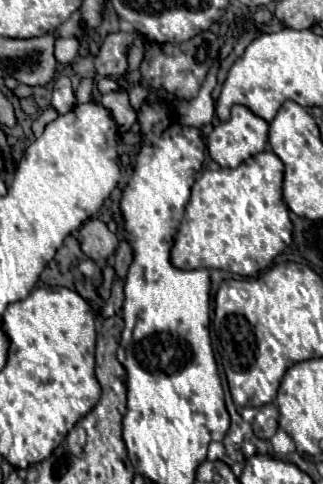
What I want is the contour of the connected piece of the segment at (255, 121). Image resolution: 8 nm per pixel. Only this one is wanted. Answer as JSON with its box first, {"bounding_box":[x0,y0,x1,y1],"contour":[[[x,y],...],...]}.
{"bounding_box":[208,106,268,168],"contour":[[[234,106],[232,118],[218,124],[208,136],[208,154],[224,168],[234,168],[262,152],[268,144],[268,122],[246,106]]]}

